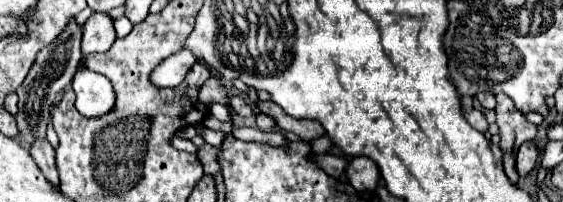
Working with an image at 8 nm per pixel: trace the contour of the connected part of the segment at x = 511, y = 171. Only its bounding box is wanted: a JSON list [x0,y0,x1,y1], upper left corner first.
[495,94,537,184]

